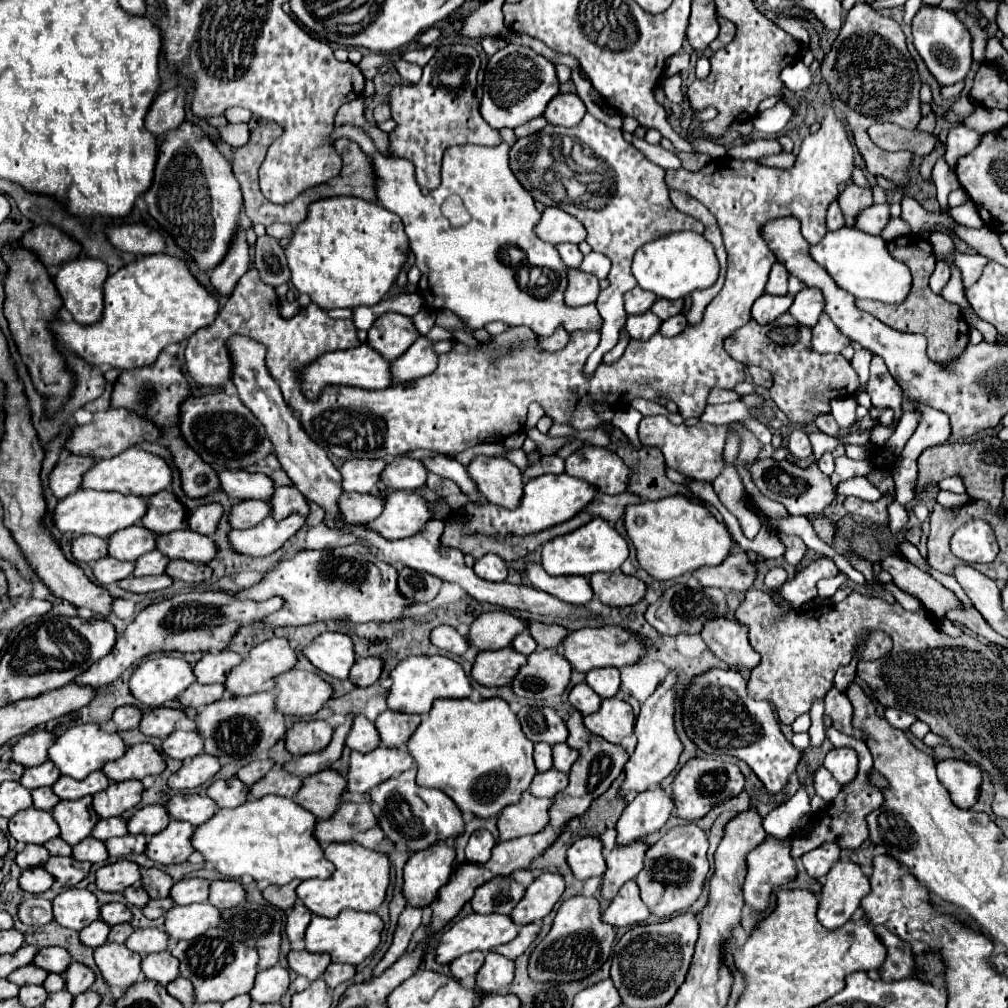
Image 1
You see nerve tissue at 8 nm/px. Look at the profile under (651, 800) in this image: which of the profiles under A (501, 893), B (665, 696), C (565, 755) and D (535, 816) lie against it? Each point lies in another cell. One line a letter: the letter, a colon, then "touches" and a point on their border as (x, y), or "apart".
A: apart
B: touches (648, 788)
C: apart
D: apart

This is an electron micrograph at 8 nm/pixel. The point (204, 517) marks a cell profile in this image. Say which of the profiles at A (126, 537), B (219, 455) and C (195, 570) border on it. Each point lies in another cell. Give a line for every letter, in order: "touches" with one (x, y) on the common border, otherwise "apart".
A: apart
B: apart
C: apart

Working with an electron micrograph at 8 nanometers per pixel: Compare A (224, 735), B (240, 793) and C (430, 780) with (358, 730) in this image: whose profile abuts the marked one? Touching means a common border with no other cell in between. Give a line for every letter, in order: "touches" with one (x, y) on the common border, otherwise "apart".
A: apart
B: apart
C: apart

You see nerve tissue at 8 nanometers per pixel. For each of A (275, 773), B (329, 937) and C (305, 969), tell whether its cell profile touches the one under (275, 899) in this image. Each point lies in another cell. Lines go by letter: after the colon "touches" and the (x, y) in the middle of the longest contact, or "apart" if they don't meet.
A: apart
B: apart
C: apart

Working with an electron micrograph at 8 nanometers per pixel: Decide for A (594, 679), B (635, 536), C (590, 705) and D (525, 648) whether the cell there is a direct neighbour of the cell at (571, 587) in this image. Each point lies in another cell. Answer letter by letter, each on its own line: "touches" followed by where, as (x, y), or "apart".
A: apart
B: apart
C: apart
D: apart

